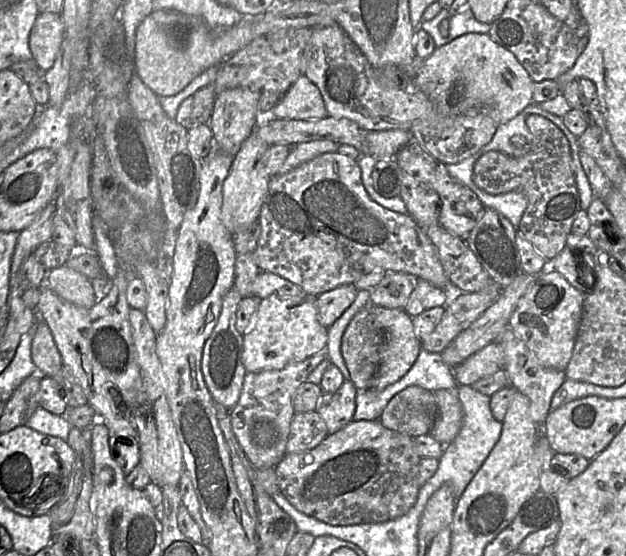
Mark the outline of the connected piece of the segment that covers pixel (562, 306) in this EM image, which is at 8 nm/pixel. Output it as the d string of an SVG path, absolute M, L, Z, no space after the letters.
M547 269L536 276L534 284L519 299L509 328L541 366L565 371L578 335L584 297L556 271Z

